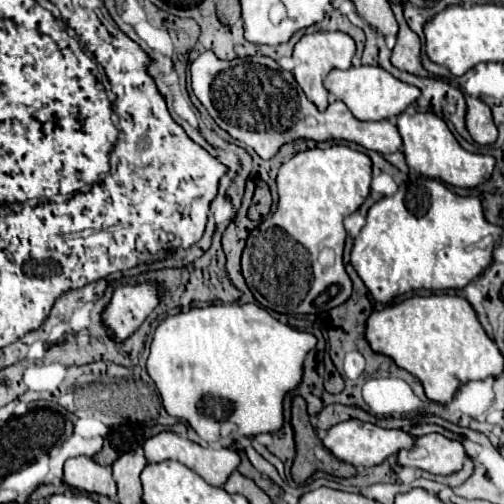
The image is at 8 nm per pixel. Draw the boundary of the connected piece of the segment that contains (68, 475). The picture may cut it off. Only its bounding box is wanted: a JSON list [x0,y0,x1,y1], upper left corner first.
[65,457,115,499]

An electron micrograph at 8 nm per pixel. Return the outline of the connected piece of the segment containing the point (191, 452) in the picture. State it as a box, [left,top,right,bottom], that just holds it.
[143,431,239,487]

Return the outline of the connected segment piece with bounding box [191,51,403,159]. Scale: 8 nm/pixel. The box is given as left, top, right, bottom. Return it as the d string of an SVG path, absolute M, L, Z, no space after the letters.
M205 51L191 63L191 87L215 123L233 139L255 149L261 159L275 157L281 145L295 139L353 141L381 155L395 153L403 145L401 135L391 121L359 121L343 101L333 101L325 111L317 111L297 85L293 73L281 69L271 57L251 55L221 61L215 53Z

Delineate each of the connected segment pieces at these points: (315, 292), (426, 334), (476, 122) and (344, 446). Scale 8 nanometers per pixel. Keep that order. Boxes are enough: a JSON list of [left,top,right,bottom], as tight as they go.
[[243,145,371,315],[365,295,503,405],[465,95,497,145],[321,421,413,467]]

